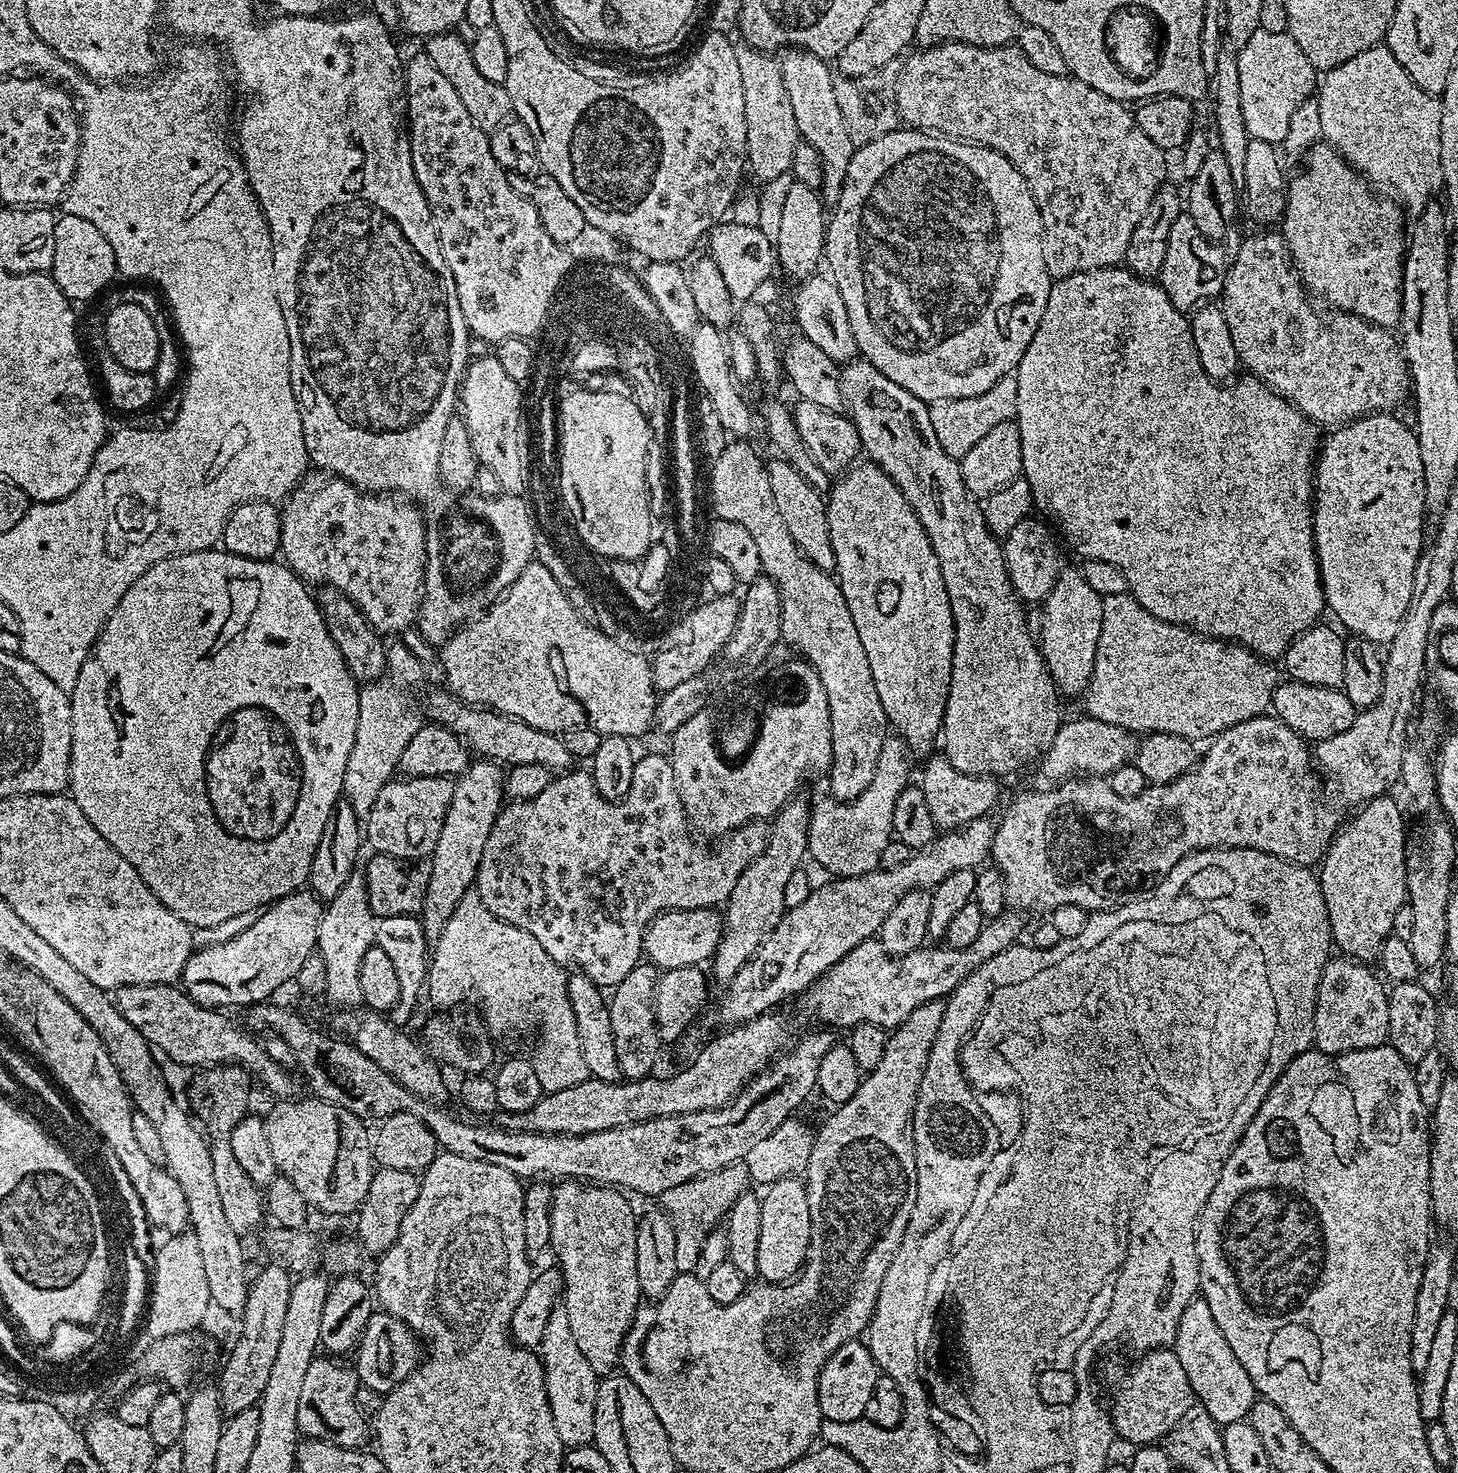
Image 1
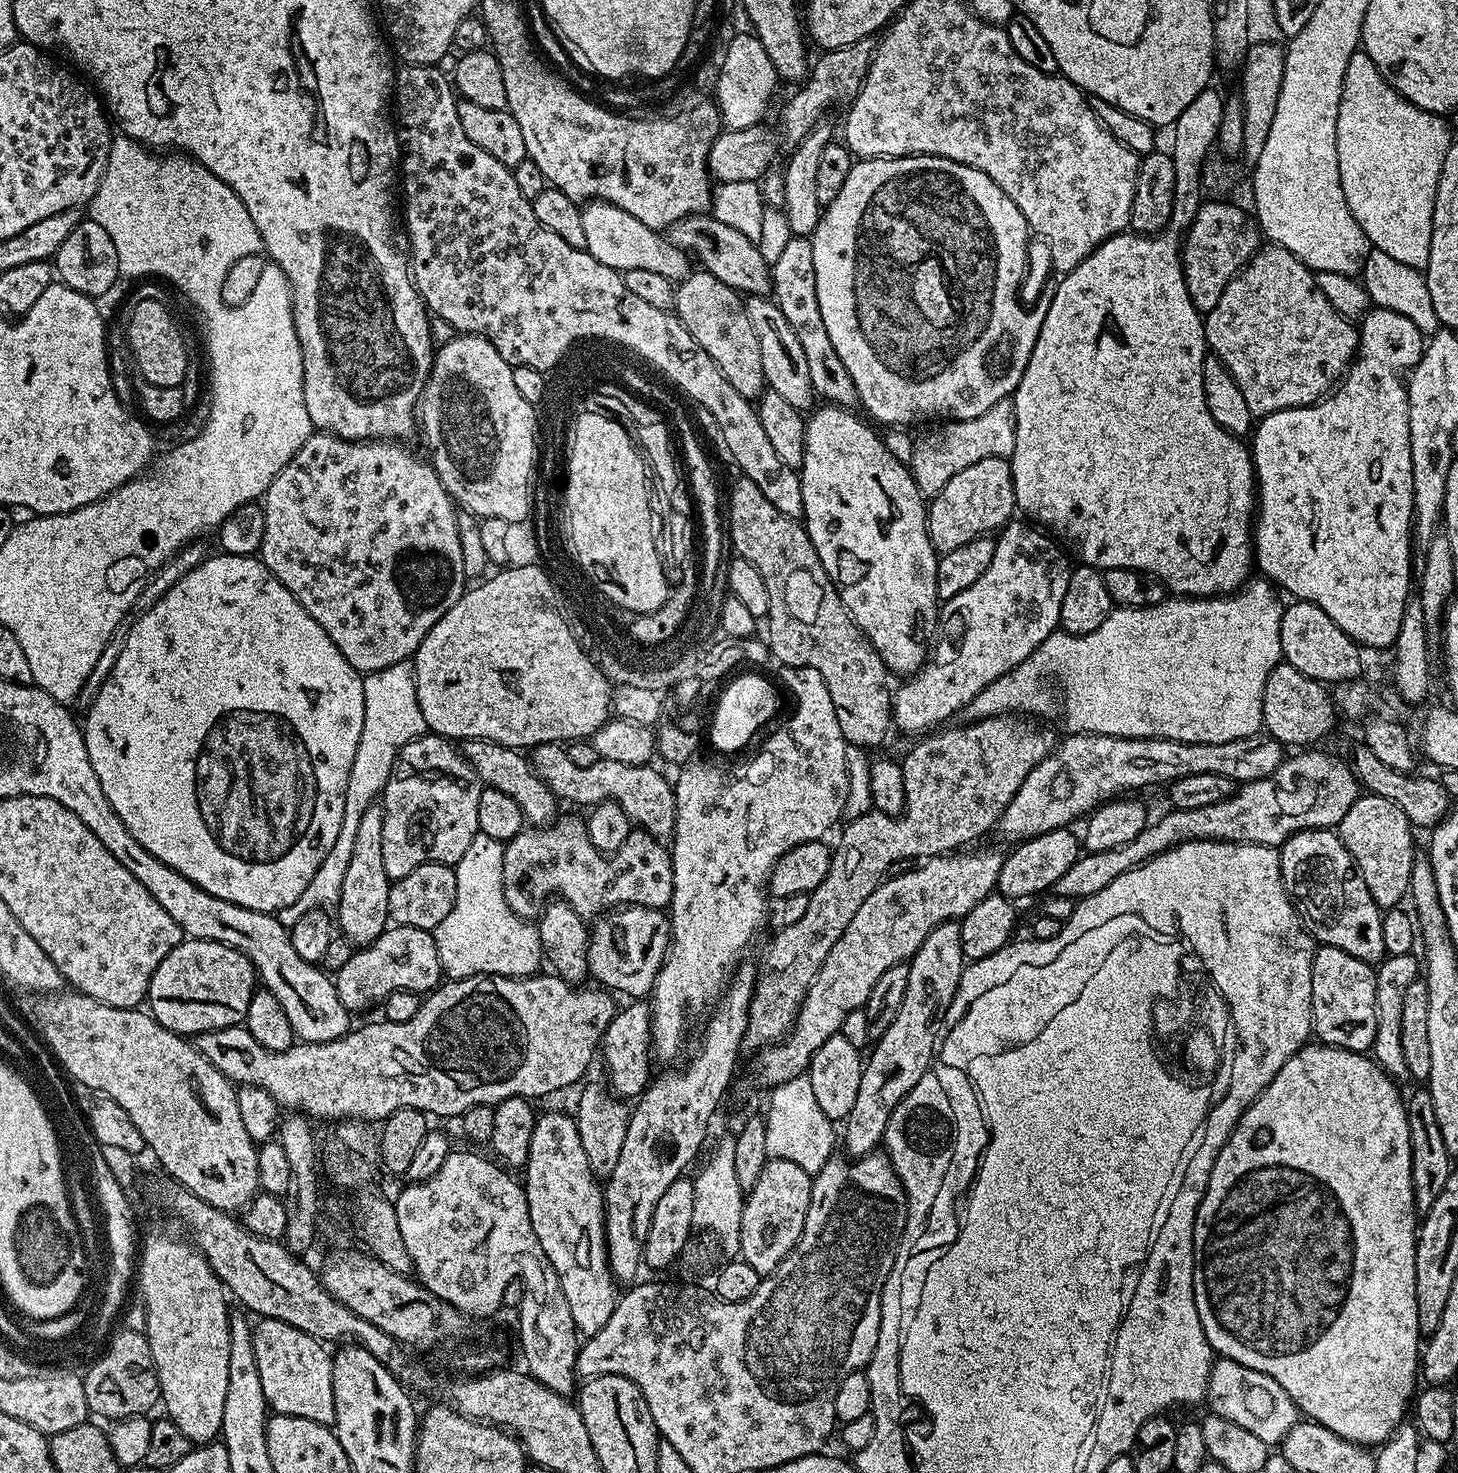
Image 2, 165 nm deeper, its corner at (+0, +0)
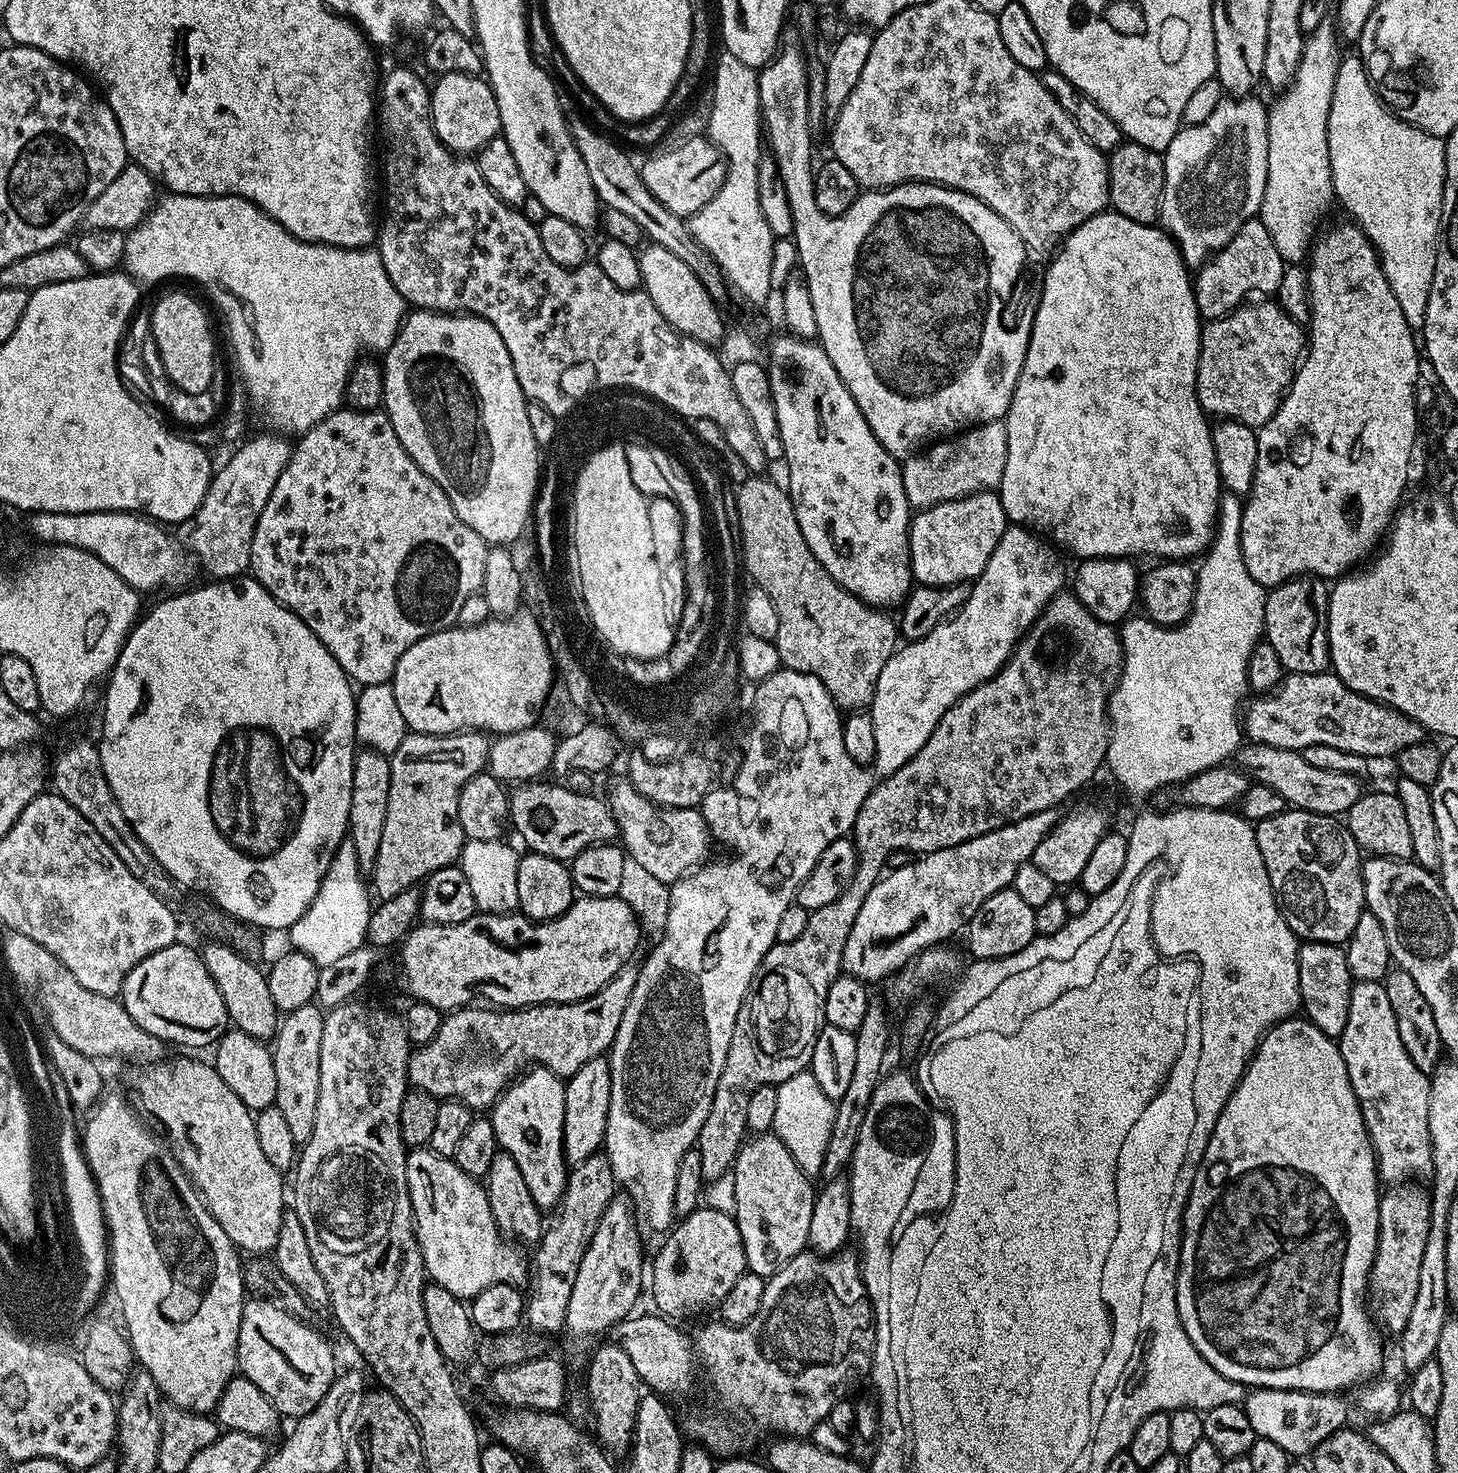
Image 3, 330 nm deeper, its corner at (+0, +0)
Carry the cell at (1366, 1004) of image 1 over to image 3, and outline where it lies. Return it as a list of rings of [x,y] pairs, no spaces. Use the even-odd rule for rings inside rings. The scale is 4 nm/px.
[[[1301,943],[1298,954],[1298,986],[1303,1015],[1322,1034],[1338,1038],[1350,1018],[1350,992],[1354,981],[1350,974],[1347,951],[1338,944]]]

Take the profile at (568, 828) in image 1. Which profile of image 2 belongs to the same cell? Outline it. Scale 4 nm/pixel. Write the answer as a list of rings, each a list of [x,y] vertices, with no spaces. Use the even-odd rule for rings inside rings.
[[[563,816],[547,826],[525,827],[513,840],[504,844],[502,890],[506,894],[506,906],[510,906],[516,916],[539,917],[544,911],[544,905],[553,897],[564,900],[585,918],[599,918],[609,910],[616,910],[621,906],[664,910],[671,905],[674,890],[672,854],[661,841],[643,830],[633,830],[616,852],[605,854],[594,850],[594,842],[590,842],[581,817]]]

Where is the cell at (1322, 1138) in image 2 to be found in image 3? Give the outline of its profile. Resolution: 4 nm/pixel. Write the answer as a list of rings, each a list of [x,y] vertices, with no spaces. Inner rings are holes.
[[[1289,1018],[1278,1022],[1274,1027],[1269,1028],[1264,1033],[1263,1038],[1260,1039],[1260,1045],[1252,1053],[1252,1060],[1248,1063],[1247,1070],[1242,1074],[1238,1086],[1230,1094],[1222,1114],[1218,1114],[1218,1122],[1210,1134],[1210,1142],[1202,1154],[1202,1162],[1198,1166],[1196,1177],[1192,1180],[1188,1204],[1184,1207],[1176,1297],[1178,1298],[1180,1321],[1190,1338],[1190,1342],[1194,1342],[1198,1354],[1202,1354],[1202,1358],[1206,1358],[1206,1362],[1210,1362],[1210,1366],[1214,1366],[1214,1370],[1218,1370],[1218,1374],[1222,1374],[1242,1386],[1251,1386],[1252,1388],[1289,1388],[1295,1392],[1335,1392],[1340,1394],[1345,1391],[1343,1388],[1358,1383],[1363,1376],[1368,1376],[1367,1378],[1375,1377],[1379,1373],[1376,1371],[1379,1370],[1380,1363],[1384,1360],[1384,1348],[1380,1345],[1379,1338],[1376,1337],[1377,1329],[1374,1327],[1373,1321],[1370,1319],[1369,1309],[1366,1307],[1366,1289],[1368,1286],[1368,1271],[1372,1268],[1376,1243],[1378,1242],[1378,1216],[1380,1214],[1381,1195],[1382,1181],[1380,1173],[1376,1170],[1376,1152],[1372,1149],[1372,1143],[1366,1130],[1366,1122],[1362,1118],[1362,1110],[1358,1106],[1358,1098],[1350,1086],[1350,1078],[1346,1074],[1346,1062],[1342,1062],[1339,1043],[1333,1037],[1322,1034],[1322,1030],[1318,1030],[1318,1026],[1314,1026],[1307,1018]]]

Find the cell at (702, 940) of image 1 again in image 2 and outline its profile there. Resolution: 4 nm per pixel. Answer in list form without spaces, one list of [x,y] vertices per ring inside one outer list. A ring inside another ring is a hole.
[[[624,906],[609,911],[590,928],[588,971],[591,979],[596,979],[600,983],[597,985],[613,993],[625,992],[628,998],[647,997],[660,972],[664,956],[668,953],[670,937],[672,926],[669,917],[659,908]]]

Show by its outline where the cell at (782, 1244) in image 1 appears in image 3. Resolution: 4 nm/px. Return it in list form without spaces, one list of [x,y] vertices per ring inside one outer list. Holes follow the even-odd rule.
[[[774,1134],[745,1139],[731,1174],[737,1196],[734,1217],[745,1246],[747,1271],[765,1278],[773,1276],[790,1258],[809,1247],[810,1214],[814,1214],[817,1189]]]

